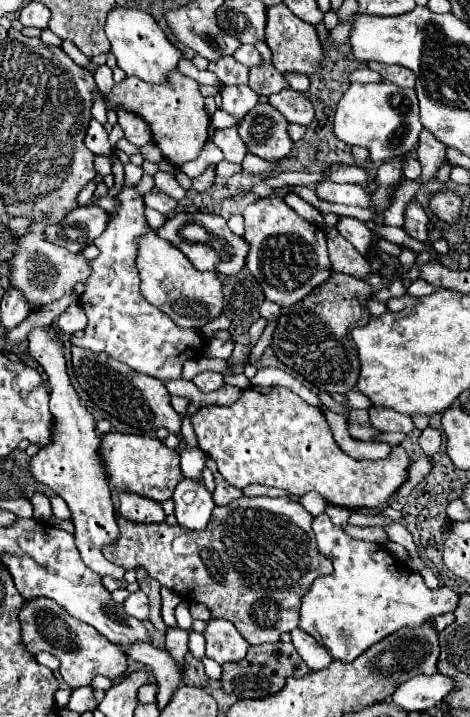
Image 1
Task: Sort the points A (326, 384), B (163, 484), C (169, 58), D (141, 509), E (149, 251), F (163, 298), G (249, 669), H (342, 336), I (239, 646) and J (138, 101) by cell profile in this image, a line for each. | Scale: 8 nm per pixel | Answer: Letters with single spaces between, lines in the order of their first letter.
A H
B
C
D
E F
G
I
J

